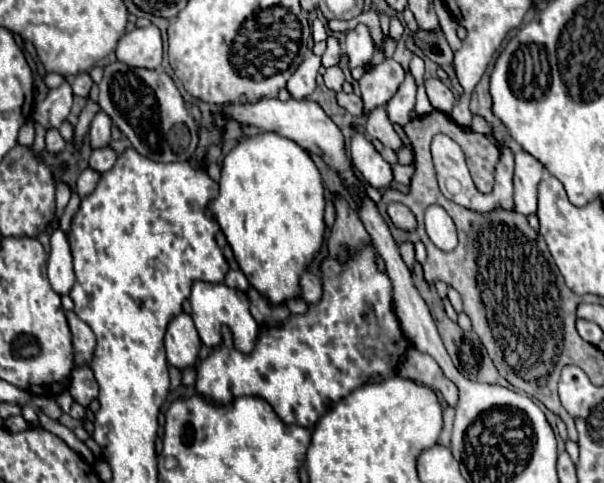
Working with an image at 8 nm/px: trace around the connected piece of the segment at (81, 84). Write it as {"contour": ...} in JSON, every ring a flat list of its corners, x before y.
{"contour":[[87,72,77,74,77,76,71,80,71,88,73,88,73,94,75,94,75,96,83,96,83,98,87,98,91,86,93,86,93,82,91,82,91,78,89,78]]}

